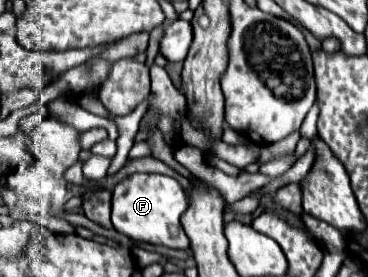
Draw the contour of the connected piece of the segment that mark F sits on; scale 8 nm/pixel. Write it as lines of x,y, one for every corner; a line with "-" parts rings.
135,173
115,185
113,189
113,227
131,237
151,245
165,245
169,249
189,249
189,237
181,227
181,215
187,211
189,197
183,187
167,175

